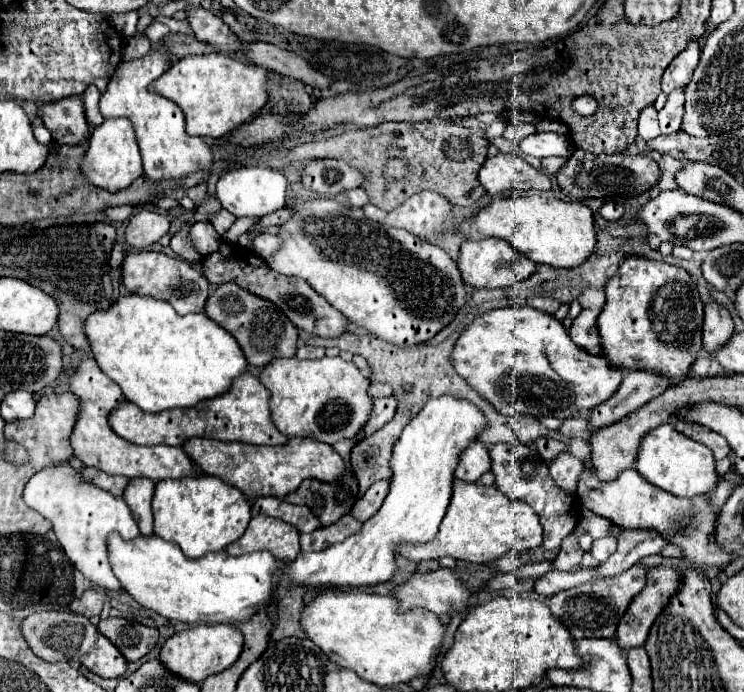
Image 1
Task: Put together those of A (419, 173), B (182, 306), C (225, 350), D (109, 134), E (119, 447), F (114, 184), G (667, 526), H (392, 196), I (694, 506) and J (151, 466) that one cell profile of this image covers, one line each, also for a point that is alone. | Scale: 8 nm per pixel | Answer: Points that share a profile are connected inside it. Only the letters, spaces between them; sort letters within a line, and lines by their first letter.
A H
B
C
D F
E J
G I

